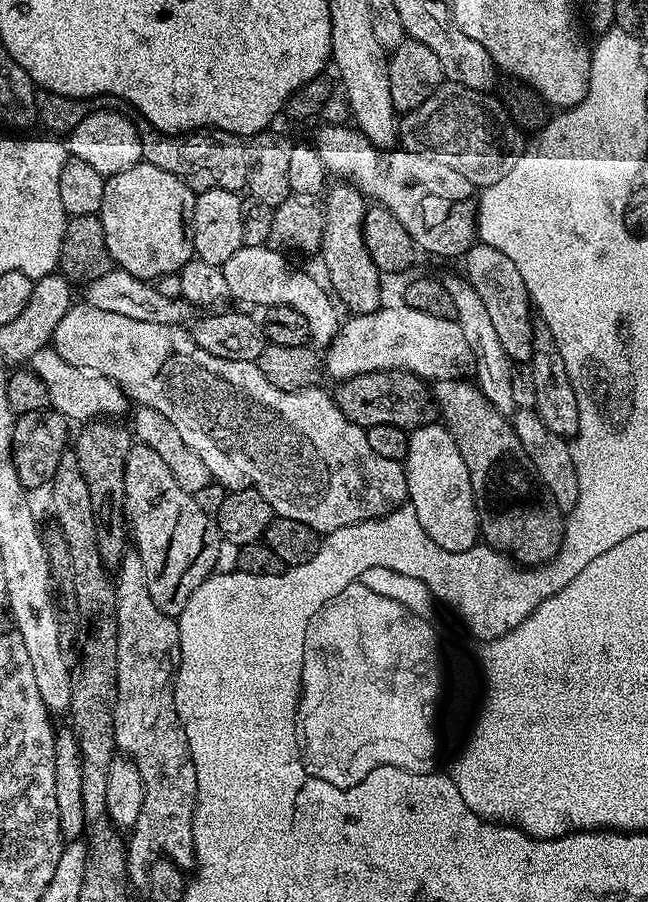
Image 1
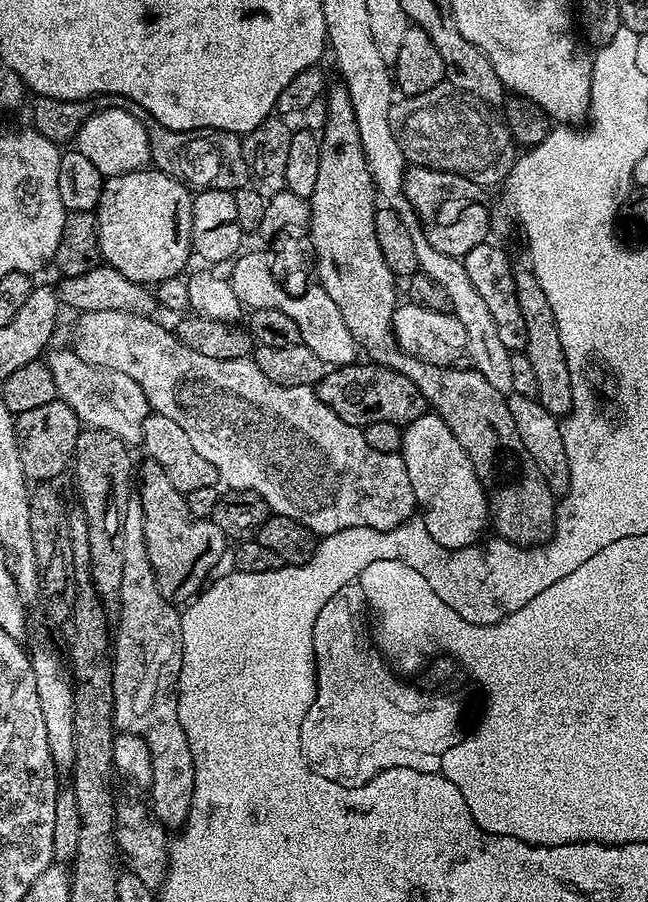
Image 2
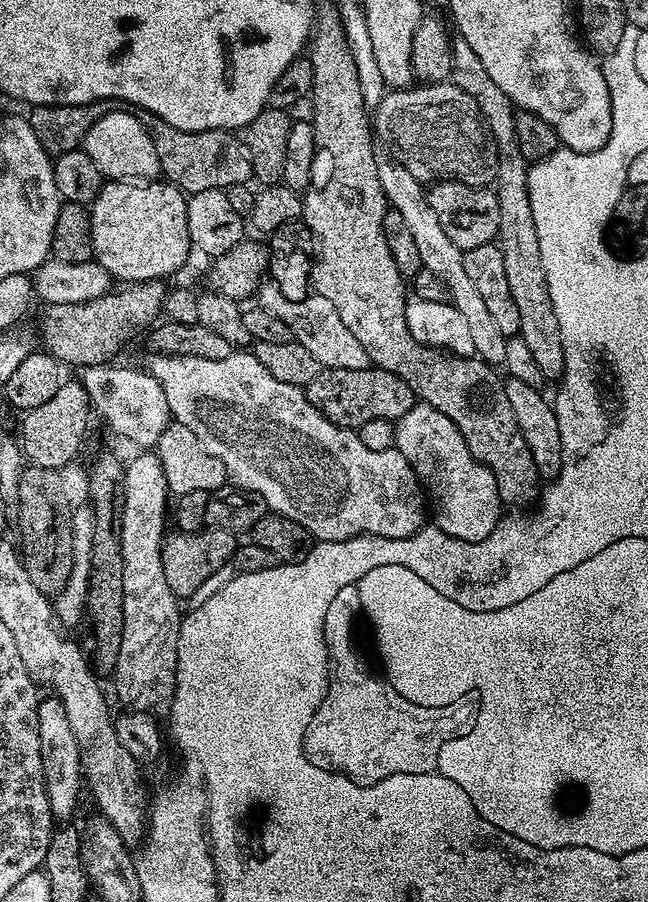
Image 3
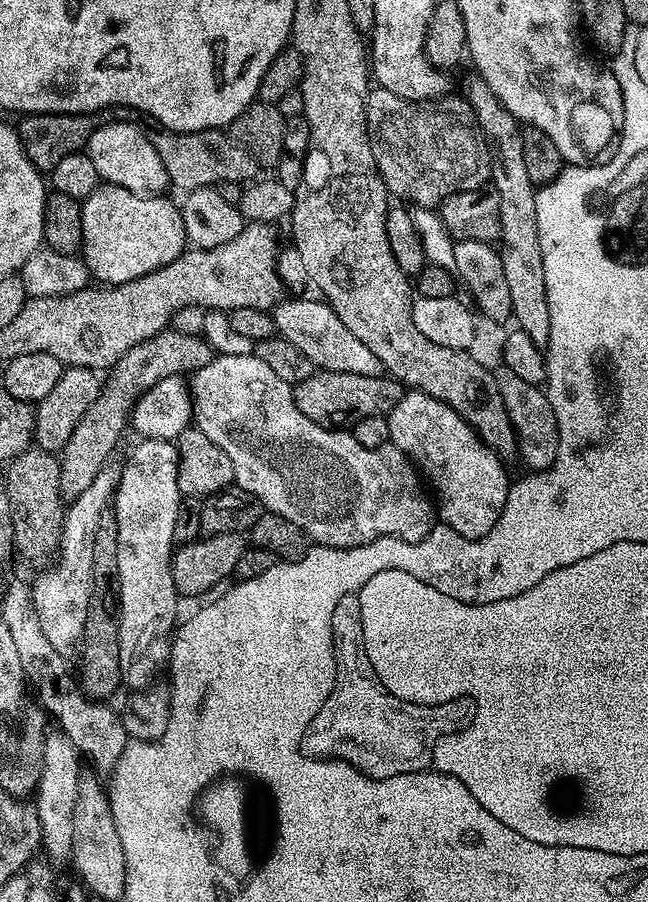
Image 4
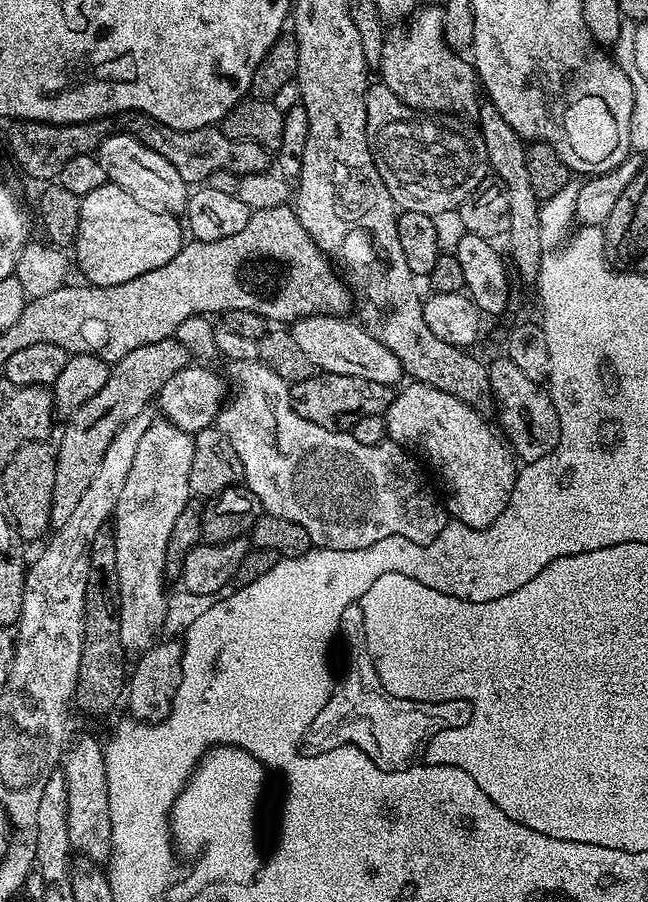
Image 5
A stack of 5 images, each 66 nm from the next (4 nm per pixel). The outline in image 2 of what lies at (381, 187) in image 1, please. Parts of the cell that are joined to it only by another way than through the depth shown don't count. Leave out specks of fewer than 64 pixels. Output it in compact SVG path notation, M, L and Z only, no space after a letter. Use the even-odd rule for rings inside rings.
M433 168L407 169L404 177L404 193L416 209L426 238L435 249L444 254L463 258L474 246L489 239L488 227L492 224L492 212L488 209L488 196L481 185L467 180L464 176L455 176Z

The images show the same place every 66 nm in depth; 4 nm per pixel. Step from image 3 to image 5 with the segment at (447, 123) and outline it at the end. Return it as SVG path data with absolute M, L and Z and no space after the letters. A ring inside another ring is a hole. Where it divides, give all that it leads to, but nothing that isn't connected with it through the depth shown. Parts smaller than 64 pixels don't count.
M376 82L366 94L366 134L378 174L390 190L397 209L426 214L440 218L443 212L459 209L461 202L473 192L482 181L489 179L490 161L486 154L484 140L479 131L459 132L456 128L447 128L444 124L435 124L435 119L421 114L417 109L406 106L388 89L383 82Z

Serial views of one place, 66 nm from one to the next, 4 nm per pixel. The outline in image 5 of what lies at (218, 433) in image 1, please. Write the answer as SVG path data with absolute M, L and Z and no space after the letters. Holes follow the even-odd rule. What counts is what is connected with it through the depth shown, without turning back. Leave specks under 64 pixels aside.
M259 360L232 364L230 370L232 370L233 378L241 384L240 393L232 401L229 399L220 408L214 424L215 427L219 428L223 436L228 439L230 446L234 446L234 454L238 454L238 458L242 462L242 470L244 471L243 483L248 491L253 492L260 499L261 509L267 515L286 518L290 522L298 522L298 526L302 526L302 530L306 530L306 534L310 537L315 547L329 548L330 550L362 550L363 548L371 548L383 540L391 540L393 538L409 540L417 546L423 546L429 544L432 540L440 538L440 531L444 529L445 524L449 523L450 517L445 505L442 503L441 497L437 493L436 497L434 493L428 492L428 484L424 481L424 476L420 473L419 466L416 465L417 457L409 449L401 448L399 444L391 442L385 442L378 446L362 446L362 442L354 442L354 438L347 431L323 428L306 418L302 418L292 405L290 386L285 380L278 378L278 374L274 374L274 370L270 370Z

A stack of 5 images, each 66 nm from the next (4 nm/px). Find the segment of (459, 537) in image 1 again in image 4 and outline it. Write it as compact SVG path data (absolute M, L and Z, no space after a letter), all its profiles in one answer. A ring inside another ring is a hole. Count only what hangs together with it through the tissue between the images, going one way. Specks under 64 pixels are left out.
M405 391L398 406L394 406L387 417L391 447L404 452L426 477L430 488L432 483L431 491L434 496L436 491L439 519L471 540L490 534L508 497L510 479L504 469L505 461L497 456L493 448L487 448L481 442L458 413L450 410L450 406L430 398L430 394Z

